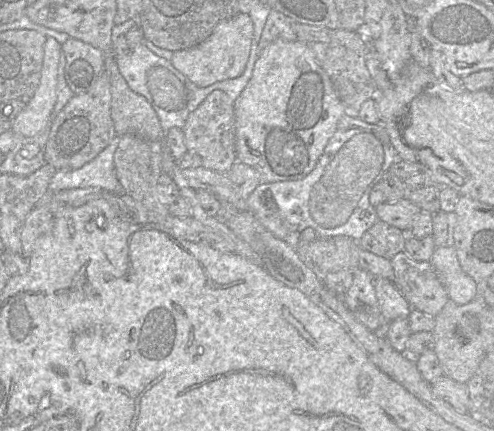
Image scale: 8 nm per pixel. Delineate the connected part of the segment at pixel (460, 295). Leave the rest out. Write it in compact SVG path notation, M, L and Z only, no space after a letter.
M453 246L437 247L432 254L430 263L444 285L451 301L463 305L477 296L477 284L461 268L456 249Z

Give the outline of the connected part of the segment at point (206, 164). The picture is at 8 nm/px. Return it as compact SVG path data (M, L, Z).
M215 90L193 111L184 127L188 152L198 154L202 167L218 173L228 173L237 162L234 101L222 90Z

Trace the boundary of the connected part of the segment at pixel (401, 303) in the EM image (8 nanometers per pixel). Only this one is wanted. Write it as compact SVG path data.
M374 276L373 282L378 304L385 319L391 322L399 317L407 318L412 308L393 282L379 276Z

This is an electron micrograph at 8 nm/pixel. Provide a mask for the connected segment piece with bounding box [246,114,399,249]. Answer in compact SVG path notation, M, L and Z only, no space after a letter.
M343 115L315 168L304 178L259 184L246 199L248 212L271 232L297 249L300 232L312 228L318 238L338 236L359 240L379 221L376 208L369 202L372 188L397 161L398 155L386 129L358 117Z

